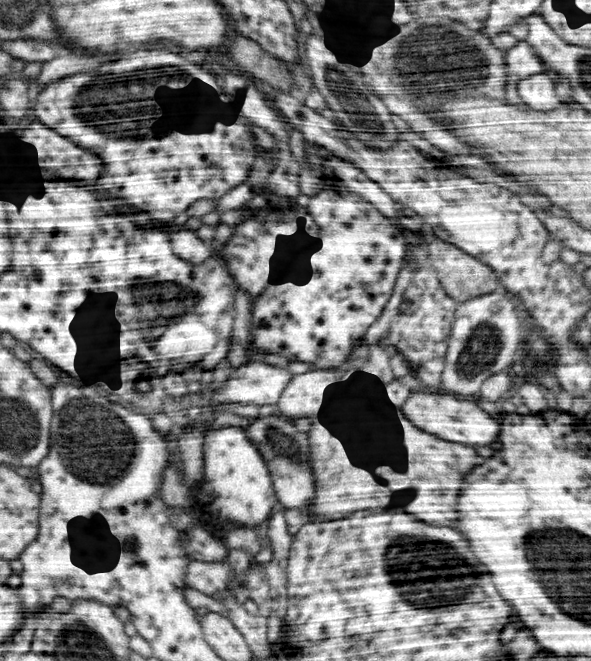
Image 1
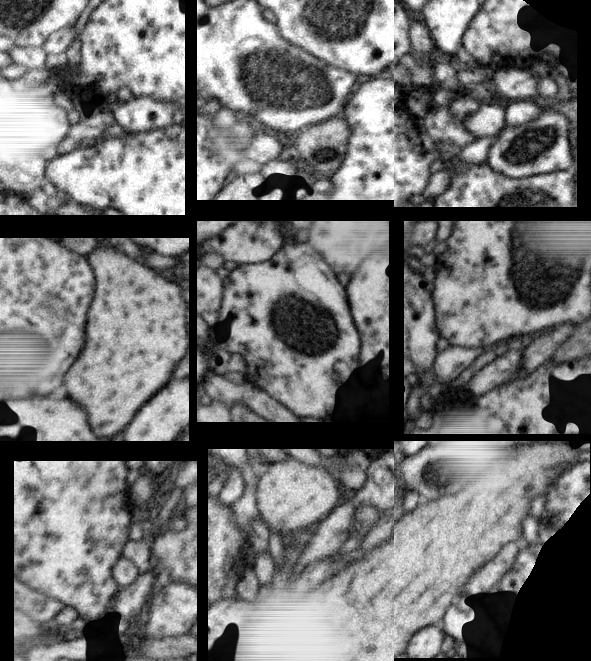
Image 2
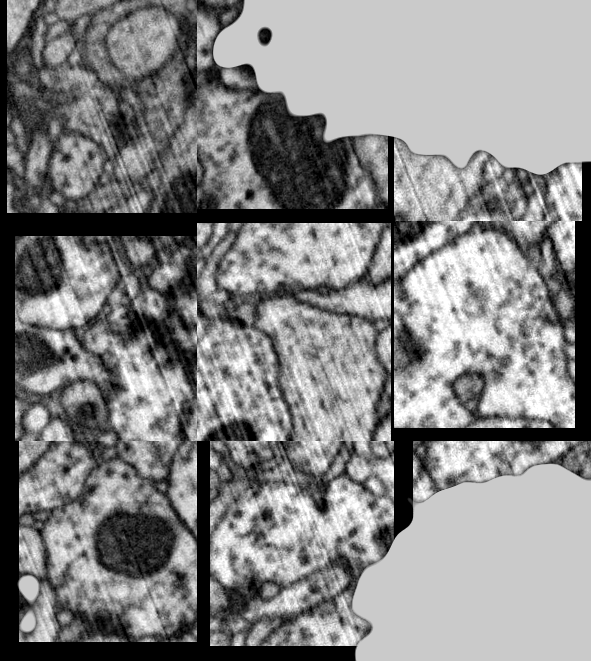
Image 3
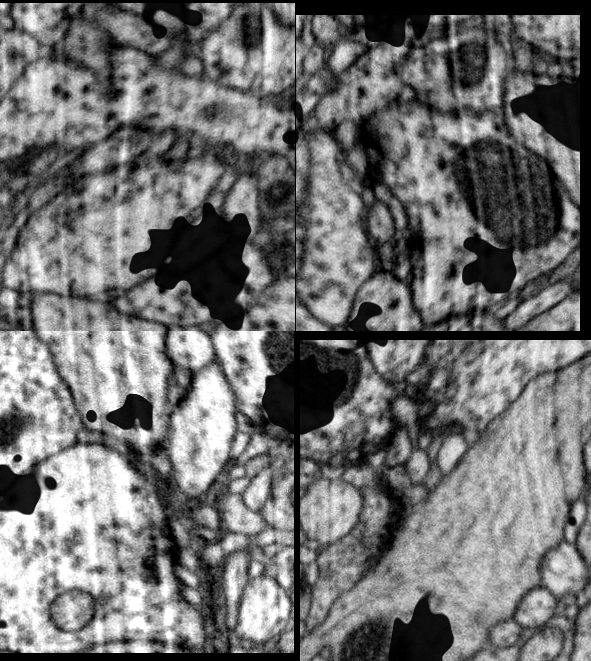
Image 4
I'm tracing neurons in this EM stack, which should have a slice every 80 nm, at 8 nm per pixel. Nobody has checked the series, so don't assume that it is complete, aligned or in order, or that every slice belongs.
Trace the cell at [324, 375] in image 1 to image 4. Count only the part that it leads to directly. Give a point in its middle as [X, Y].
[191, 348]

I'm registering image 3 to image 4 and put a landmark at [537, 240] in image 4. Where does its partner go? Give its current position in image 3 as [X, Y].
[323, 199]

